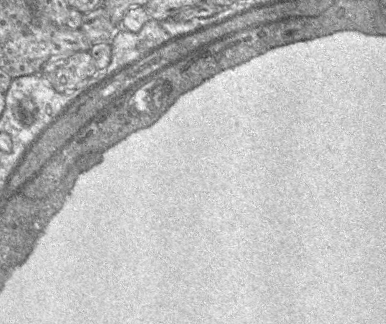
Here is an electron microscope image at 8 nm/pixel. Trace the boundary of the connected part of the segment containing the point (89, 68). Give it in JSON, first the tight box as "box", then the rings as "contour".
{"box":[40,51,97,93],"contour":[[[79,51],[50,58],[42,66],[40,75],[55,91],[65,93],[75,90],[96,72],[97,67],[89,51]]]}

